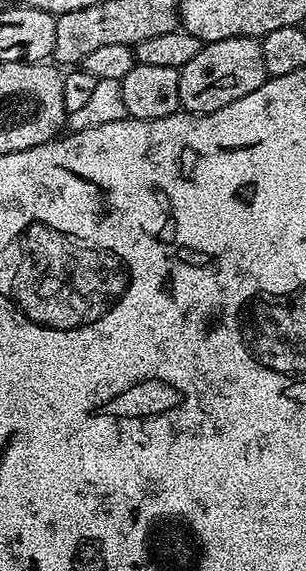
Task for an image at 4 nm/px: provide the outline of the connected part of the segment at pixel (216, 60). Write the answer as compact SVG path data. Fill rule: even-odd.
M228 37L224 41L203 45L200 53L192 57L192 61L188 61L188 65L180 68L178 76L181 110L191 115L210 115L214 111L224 109L224 105L232 105L232 101L240 101L240 97L248 97L248 93L260 89L260 85L264 85L268 78L261 42L248 37Z

